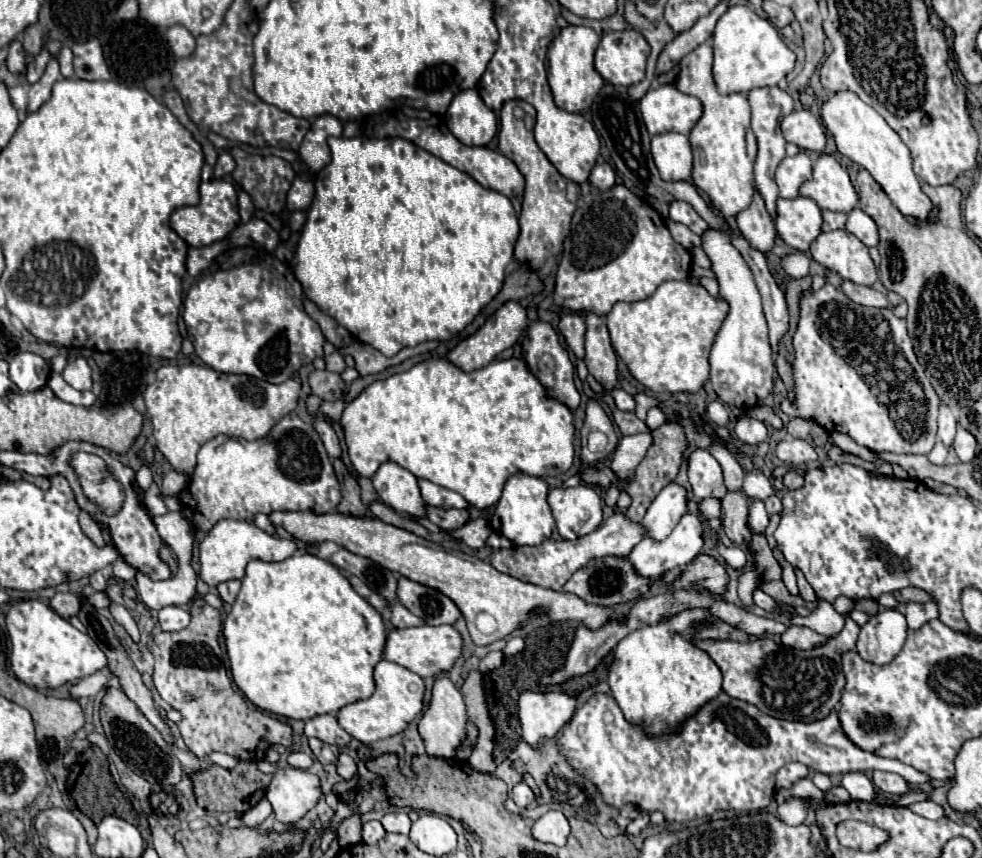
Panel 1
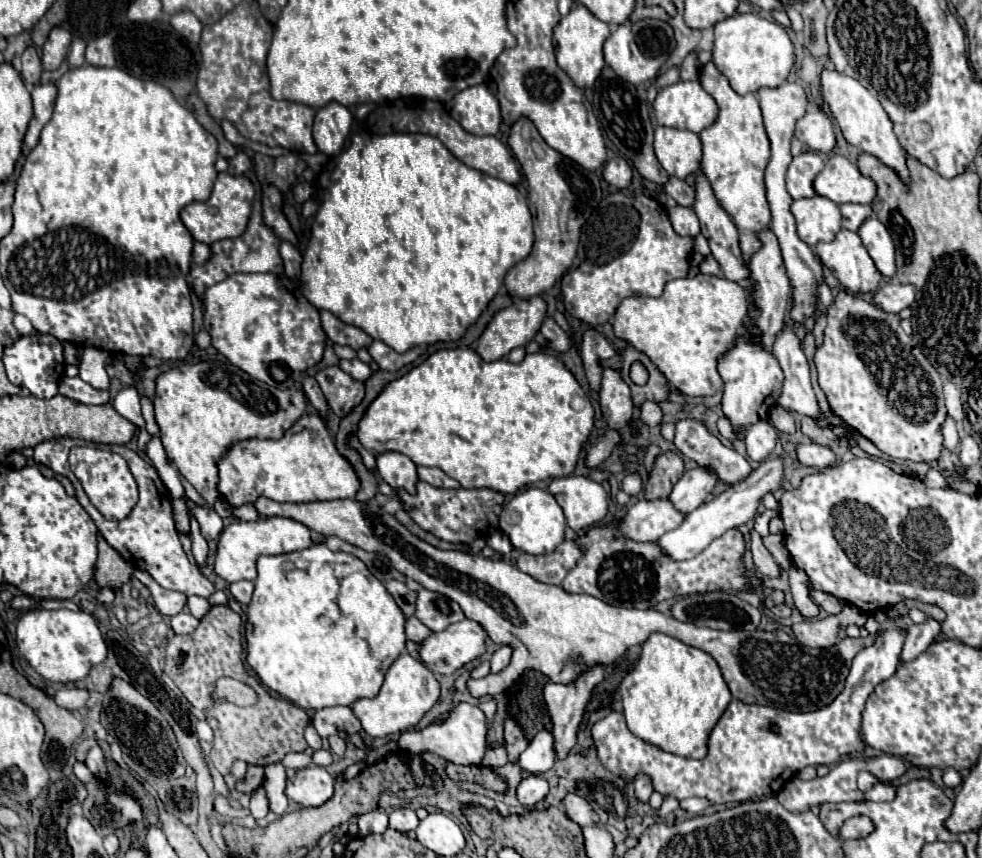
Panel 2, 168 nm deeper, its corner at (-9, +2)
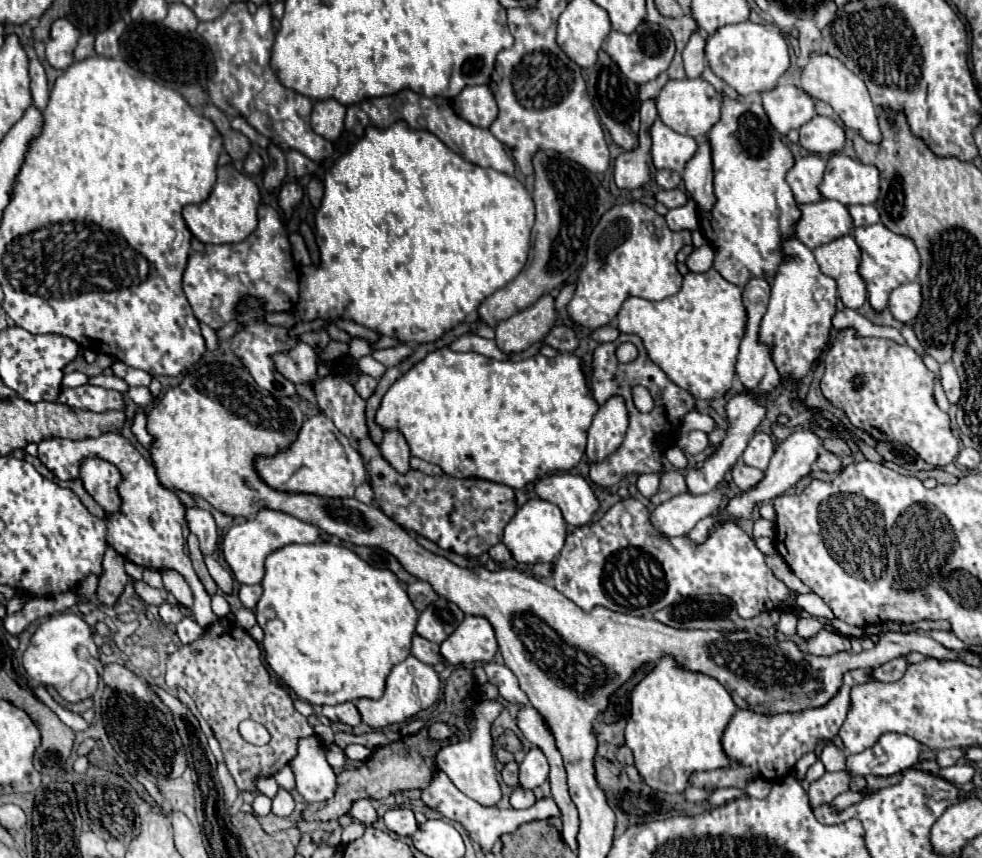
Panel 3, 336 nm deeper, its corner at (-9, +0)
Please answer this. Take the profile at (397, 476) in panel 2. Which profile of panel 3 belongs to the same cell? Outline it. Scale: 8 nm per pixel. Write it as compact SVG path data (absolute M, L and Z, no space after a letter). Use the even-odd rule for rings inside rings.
M387 430L383 436L383 442L379 446L381 456L399 472L399 474L407 474L411 470L409 466L409 446L403 438L401 432L397 430Z

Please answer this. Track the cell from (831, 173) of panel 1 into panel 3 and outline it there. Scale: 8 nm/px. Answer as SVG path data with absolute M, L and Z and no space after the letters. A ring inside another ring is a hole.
M833 154L827 162L819 186L823 198L849 204L873 204L879 196L879 172L875 166L851 160L845 154Z

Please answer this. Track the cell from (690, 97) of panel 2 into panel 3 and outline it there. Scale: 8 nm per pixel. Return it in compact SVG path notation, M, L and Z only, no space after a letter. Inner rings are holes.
M683 78L683 80L669 80L657 96L657 112L659 118L679 134L687 134L693 138L705 136L721 118L719 112L719 94L717 90L705 82L703 78Z

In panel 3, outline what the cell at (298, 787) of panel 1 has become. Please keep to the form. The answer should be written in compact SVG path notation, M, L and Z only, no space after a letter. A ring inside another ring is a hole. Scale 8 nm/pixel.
M317 736L299 740L297 756L291 760L297 792L305 802L325 802L335 794L335 772L327 764L325 746Z

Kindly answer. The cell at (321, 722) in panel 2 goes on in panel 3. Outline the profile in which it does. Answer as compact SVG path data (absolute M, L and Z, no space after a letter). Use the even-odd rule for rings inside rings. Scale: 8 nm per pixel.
M345 702L345 704L337 704L337 706L323 706L323 714L333 722L343 722L349 726L361 724L359 710L355 708L353 702Z

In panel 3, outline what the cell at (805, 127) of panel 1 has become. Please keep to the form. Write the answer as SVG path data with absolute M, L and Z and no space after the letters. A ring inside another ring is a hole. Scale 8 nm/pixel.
M813 116L799 128L799 144L813 154L833 154L845 144L843 128L827 116Z

